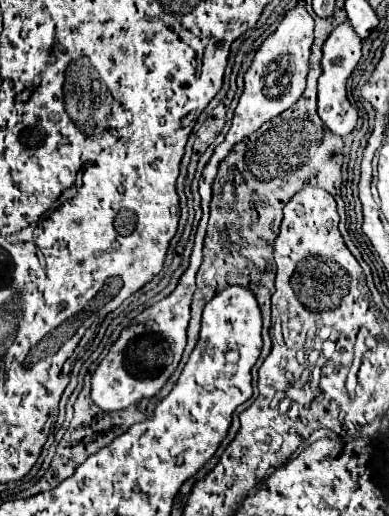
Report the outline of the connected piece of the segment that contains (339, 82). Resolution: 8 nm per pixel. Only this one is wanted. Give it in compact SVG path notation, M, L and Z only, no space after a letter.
M349 23L339 25L333 29L333 33L327 37L323 45L323 59L321 59L321 75L319 75L319 95L317 95L317 113L321 121L331 129L335 135L349 135L357 125L357 111L347 101L347 79L355 71L357 63L361 59L361 39L355 35Z

